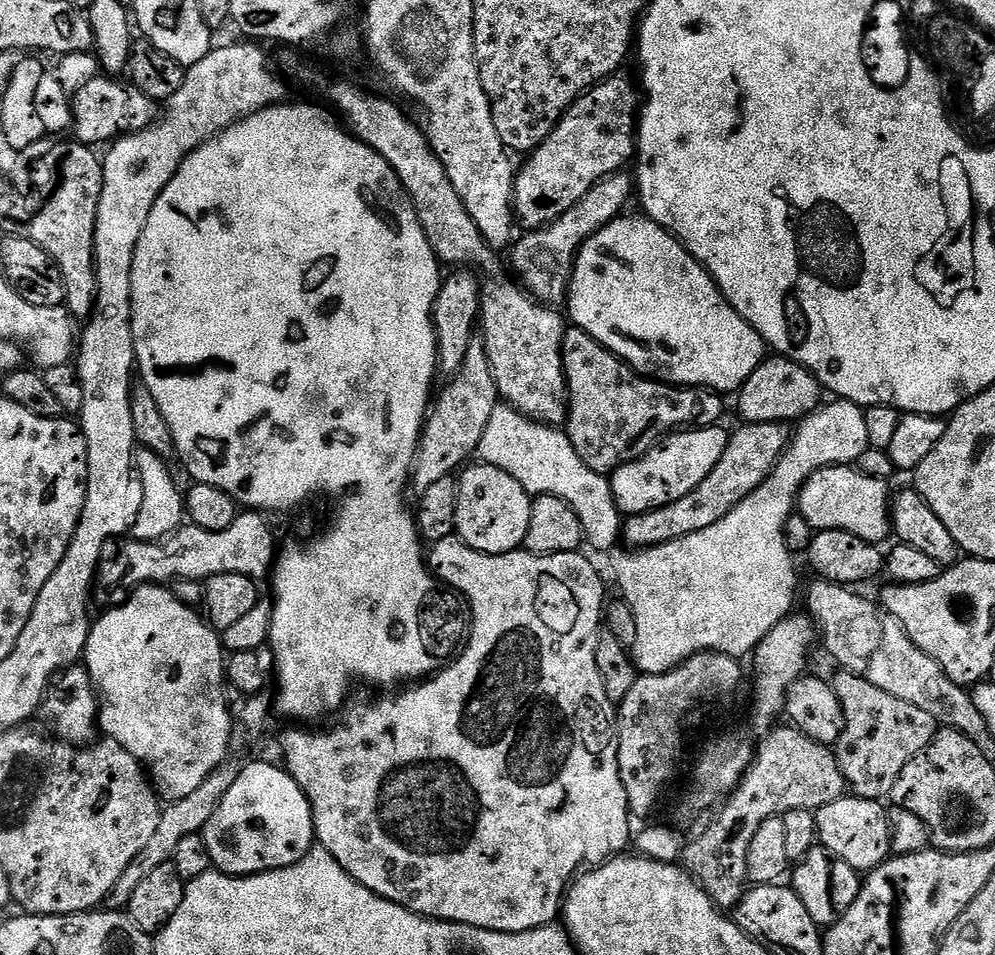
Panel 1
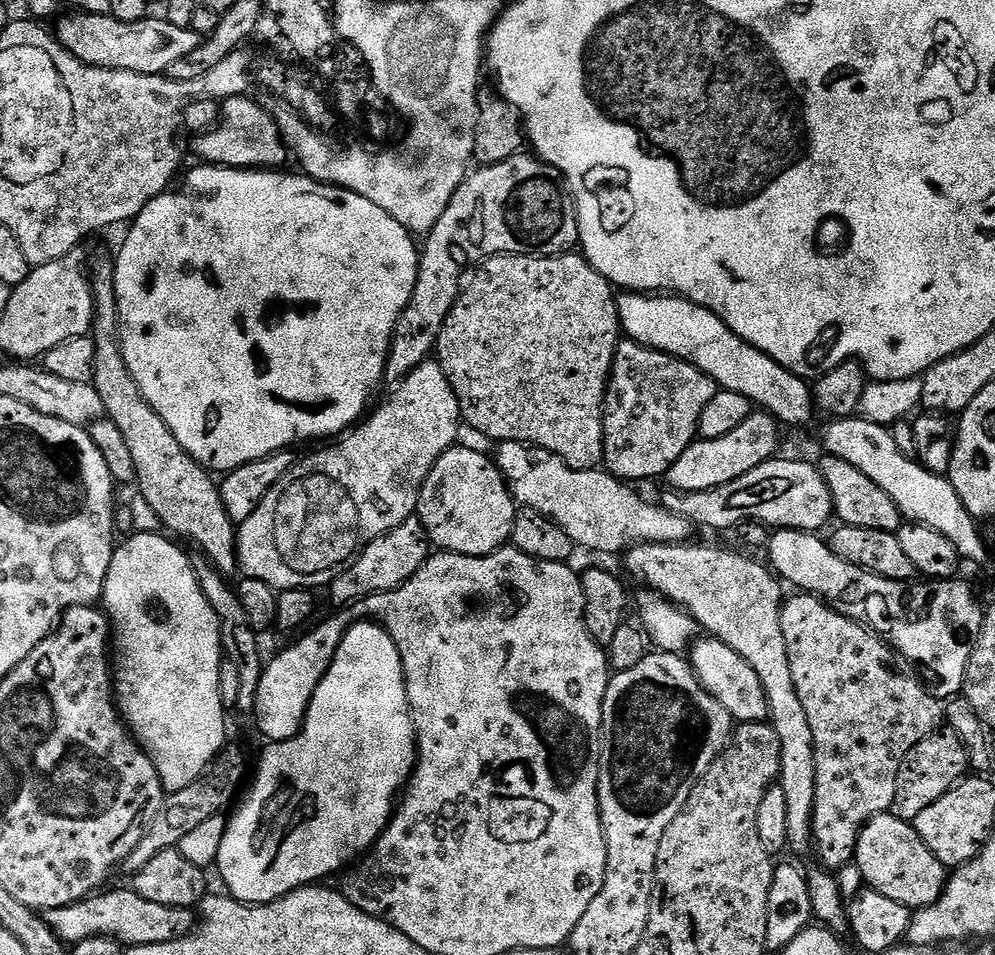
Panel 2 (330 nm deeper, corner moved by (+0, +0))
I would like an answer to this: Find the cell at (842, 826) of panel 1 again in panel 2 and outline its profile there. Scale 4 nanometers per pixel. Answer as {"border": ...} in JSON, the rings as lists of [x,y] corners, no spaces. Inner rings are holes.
{"border":[[[892,812],[875,816],[864,825],[856,847],[854,864],[860,867],[859,875],[871,887],[913,910],[925,908],[940,899],[950,875],[949,869],[916,833],[915,827]]]}

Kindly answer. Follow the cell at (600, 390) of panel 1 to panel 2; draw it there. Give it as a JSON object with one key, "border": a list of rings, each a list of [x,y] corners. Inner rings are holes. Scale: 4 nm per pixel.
{"border":[[[624,338],[620,341],[620,347],[616,354],[616,362],[612,369],[612,379],[608,389],[608,398],[604,402],[604,459],[607,471],[613,476],[625,482],[636,482],[632,480],[652,480],[655,476],[663,477],[670,466],[674,466],[674,462],[678,462],[678,458],[682,458],[682,454],[692,445],[693,440],[698,436],[698,418],[702,418],[702,410],[706,410],[706,406],[710,403],[710,398],[714,398],[714,394],[718,391],[716,381],[711,380],[707,374],[698,366],[694,366],[688,360],[683,360],[677,356],[672,356],[668,352],[660,352],[657,348],[649,347],[646,344],[640,344],[637,340]]]}

